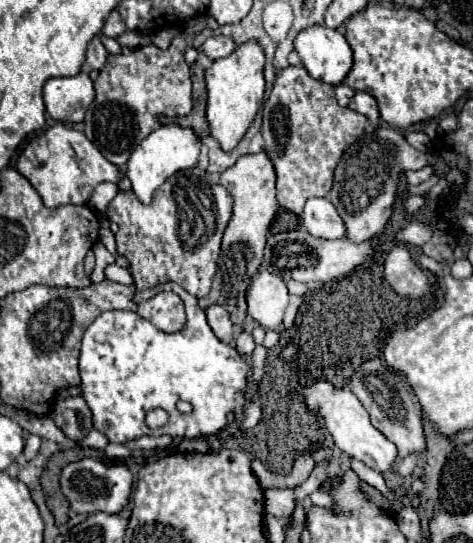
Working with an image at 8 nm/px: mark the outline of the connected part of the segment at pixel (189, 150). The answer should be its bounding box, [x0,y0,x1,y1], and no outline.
[126,124,200,204]

